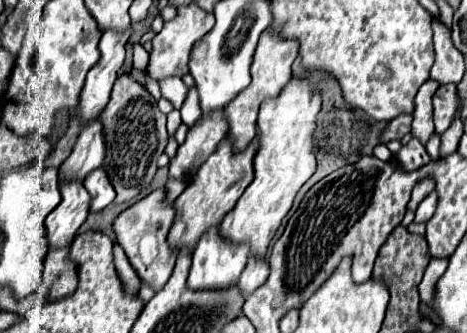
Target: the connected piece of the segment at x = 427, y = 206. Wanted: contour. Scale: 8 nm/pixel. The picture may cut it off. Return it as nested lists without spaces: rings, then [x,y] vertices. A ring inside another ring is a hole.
[[[429,193],[429,195],[419,203],[419,207],[417,207],[417,211],[415,211],[415,223],[427,223],[427,221],[433,217],[435,209],[437,209],[437,195],[435,195],[435,193]]]

